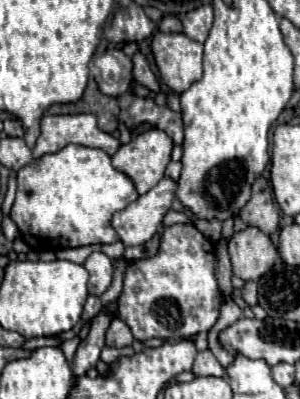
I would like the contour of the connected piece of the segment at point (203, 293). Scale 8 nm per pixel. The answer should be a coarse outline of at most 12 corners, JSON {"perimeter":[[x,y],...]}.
{"perimeter":[[193,223],[129,263],[117,317],[133,337],[189,339],[223,293]]}

